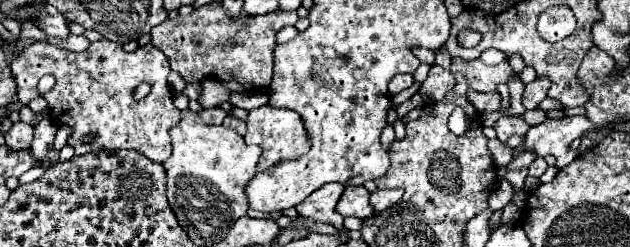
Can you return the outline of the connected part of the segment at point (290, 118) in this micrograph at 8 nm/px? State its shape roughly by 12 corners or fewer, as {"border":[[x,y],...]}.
{"border":[[251,109],[245,141],[263,149],[259,171],[309,151],[289,109]]}

